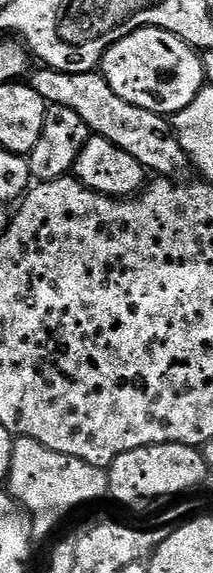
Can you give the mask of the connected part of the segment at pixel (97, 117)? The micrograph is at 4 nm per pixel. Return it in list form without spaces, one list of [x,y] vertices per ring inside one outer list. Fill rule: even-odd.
[[[47,67],[38,70],[31,74],[30,84],[44,97],[47,104],[58,104],[75,110],[93,134],[100,135],[126,153],[131,153],[148,171],[160,177],[174,177],[188,167],[186,153],[180,147],[171,122],[165,116],[132,105],[116,96],[99,72],[68,74]]]

